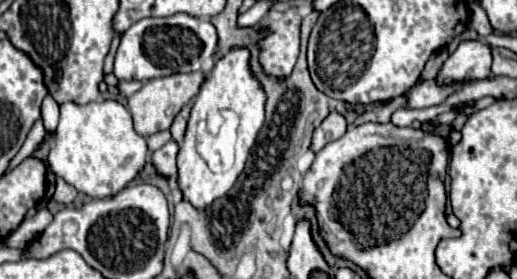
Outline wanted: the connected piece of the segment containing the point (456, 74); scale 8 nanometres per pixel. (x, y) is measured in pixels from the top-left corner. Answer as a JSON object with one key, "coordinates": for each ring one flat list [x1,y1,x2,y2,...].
{"coordinates":[[464,41,460,47,444,61,436,75,438,85,466,83,474,79,490,77,492,55,490,47,482,41]]}

